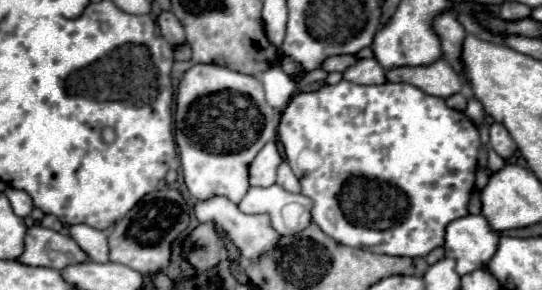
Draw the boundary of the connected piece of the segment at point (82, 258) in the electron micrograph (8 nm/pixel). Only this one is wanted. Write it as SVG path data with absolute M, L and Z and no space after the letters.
M32 226L28 228L26 248L18 260L28 266L64 270L72 264L90 262L90 256L74 242L72 236L64 236L42 226Z

